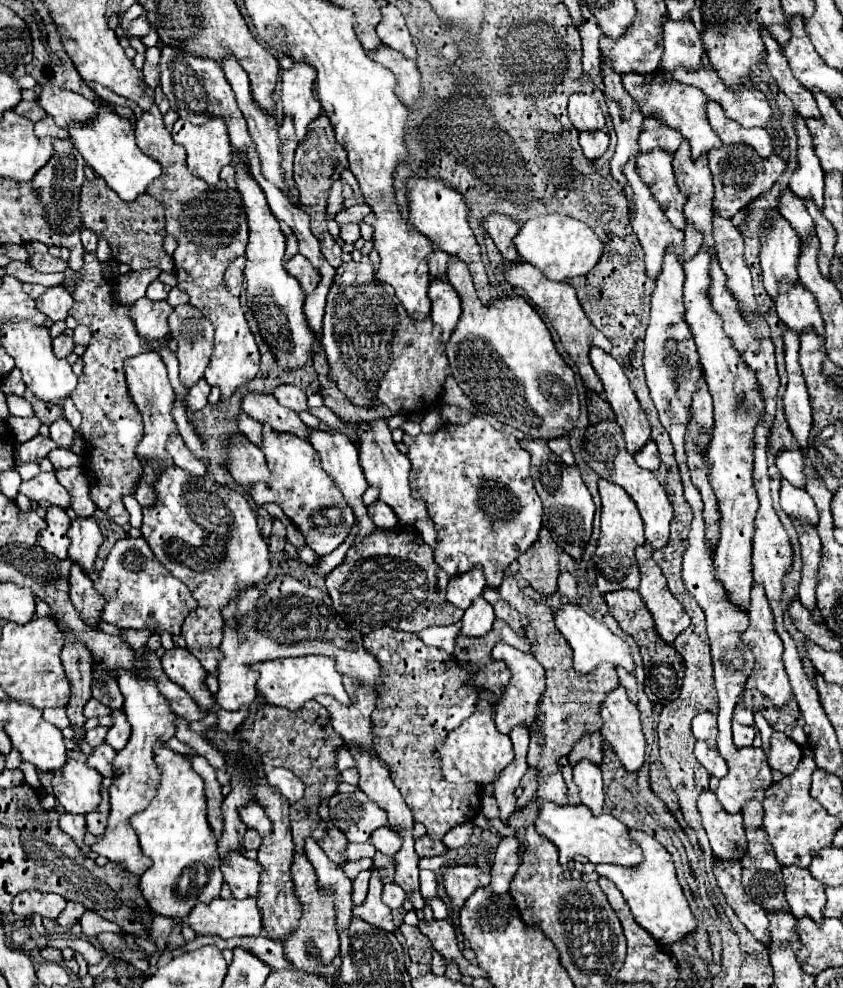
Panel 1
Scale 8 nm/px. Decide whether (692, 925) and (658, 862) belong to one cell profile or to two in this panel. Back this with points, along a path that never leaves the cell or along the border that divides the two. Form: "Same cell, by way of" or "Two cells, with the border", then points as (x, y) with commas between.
Same cell, by way of (669, 912)

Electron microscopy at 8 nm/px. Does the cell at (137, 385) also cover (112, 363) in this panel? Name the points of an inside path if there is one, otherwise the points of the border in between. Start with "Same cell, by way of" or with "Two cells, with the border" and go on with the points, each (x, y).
Two cells, with the border (137, 455), (136, 447), (143, 437), (143, 423), (138, 408), (130, 399), (123, 364), (128, 357), (154, 349)

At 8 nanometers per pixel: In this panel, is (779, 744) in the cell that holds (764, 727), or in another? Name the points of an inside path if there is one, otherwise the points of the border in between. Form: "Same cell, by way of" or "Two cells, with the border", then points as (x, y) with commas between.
Two cells, with the border (767, 752), (770, 750), (770, 739), (771, 736), (774, 734), (775, 730)

